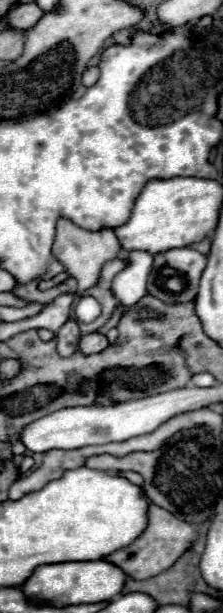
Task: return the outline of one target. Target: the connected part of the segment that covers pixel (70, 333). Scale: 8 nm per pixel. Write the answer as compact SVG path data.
M69 319L57 333L57 353L63 357L69 357L77 351L81 339L81 331L77 327L77 321Z

